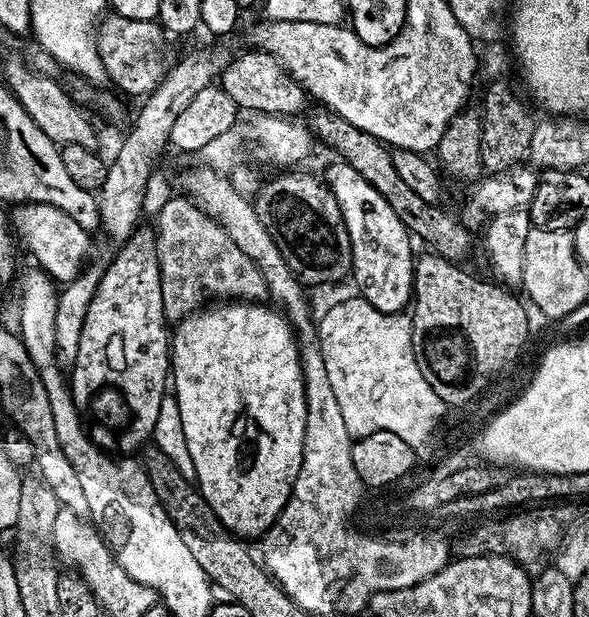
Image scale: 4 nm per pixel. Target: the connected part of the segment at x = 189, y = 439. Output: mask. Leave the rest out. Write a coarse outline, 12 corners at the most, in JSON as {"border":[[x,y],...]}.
{"border":[[276,307],[176,325],[171,388],[202,498],[260,538],[307,402]]}

